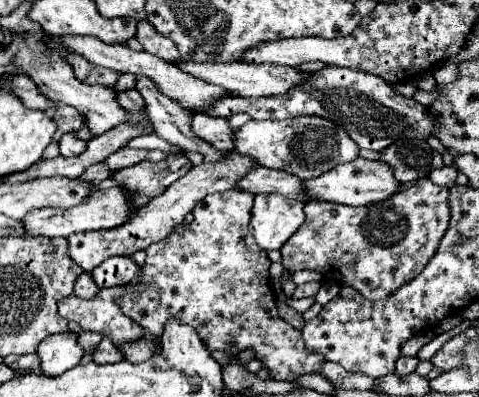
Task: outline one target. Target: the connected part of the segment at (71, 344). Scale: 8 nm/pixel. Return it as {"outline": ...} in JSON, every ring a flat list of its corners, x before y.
{"outline":[[67,331,43,339,37,353,41,355,41,369,45,375,61,375,63,371,79,365,85,349,79,345,77,333]]}

